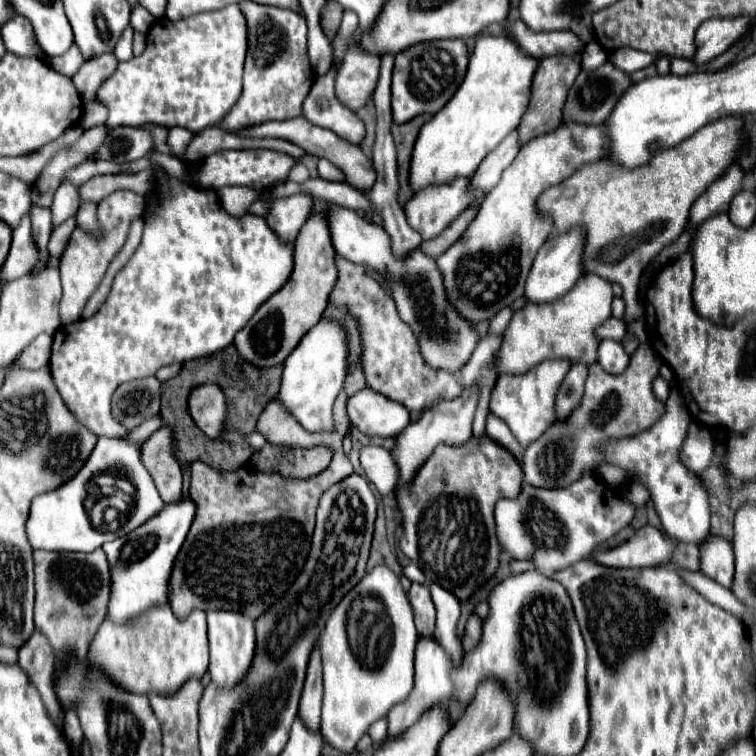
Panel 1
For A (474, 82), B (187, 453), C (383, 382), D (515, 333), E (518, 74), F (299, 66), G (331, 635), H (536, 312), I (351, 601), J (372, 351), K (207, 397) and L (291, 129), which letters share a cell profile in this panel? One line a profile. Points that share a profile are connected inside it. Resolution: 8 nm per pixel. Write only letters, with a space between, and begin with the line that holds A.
A E
B
C J
D H
F
G I
K
L

